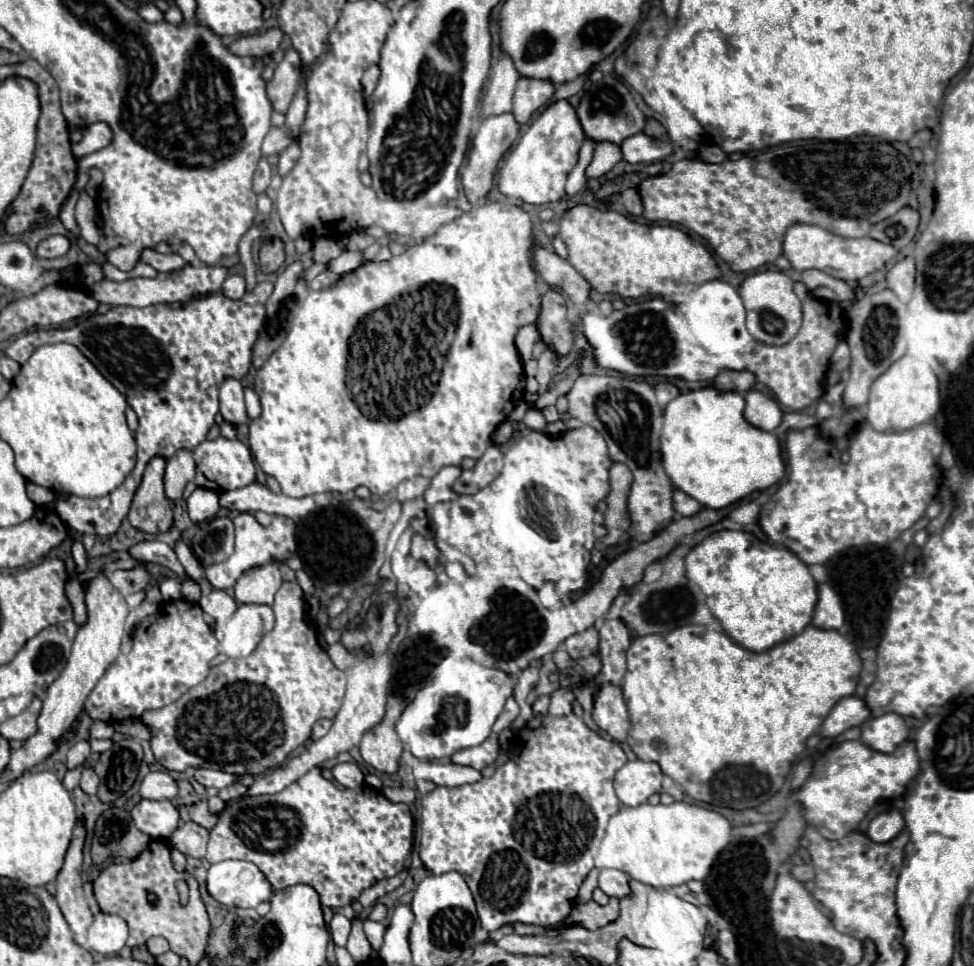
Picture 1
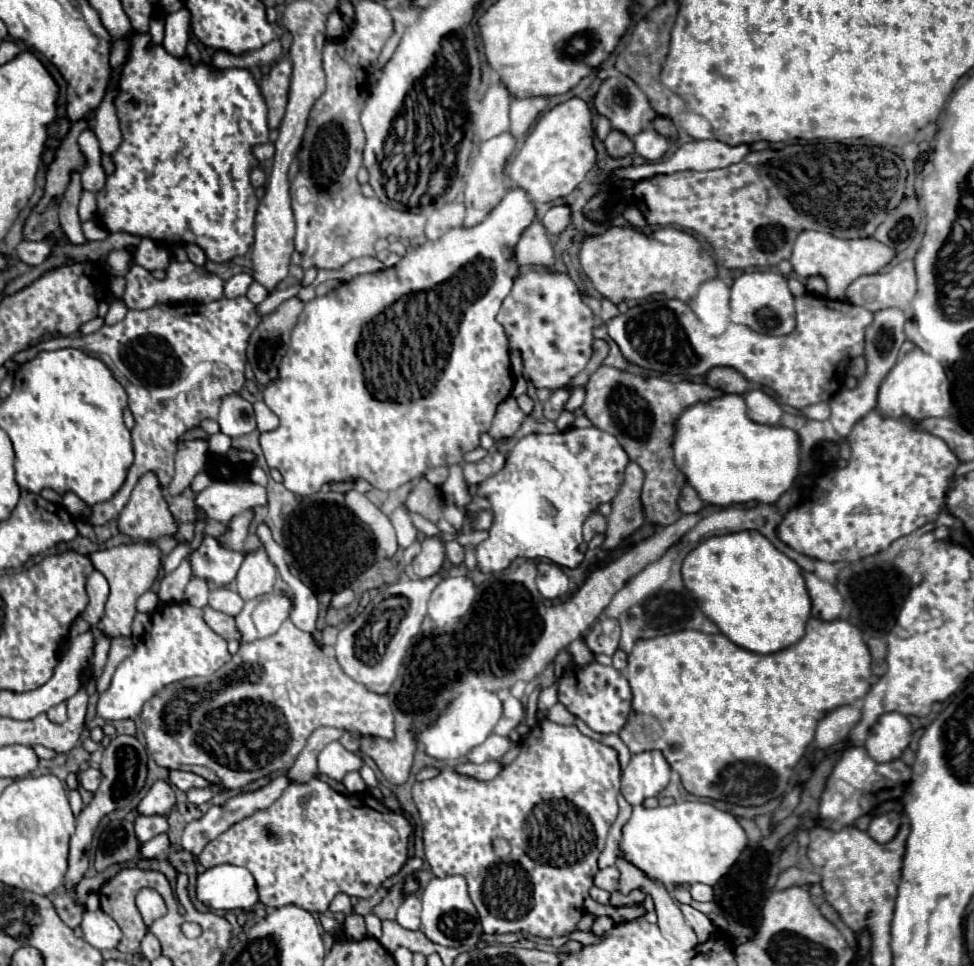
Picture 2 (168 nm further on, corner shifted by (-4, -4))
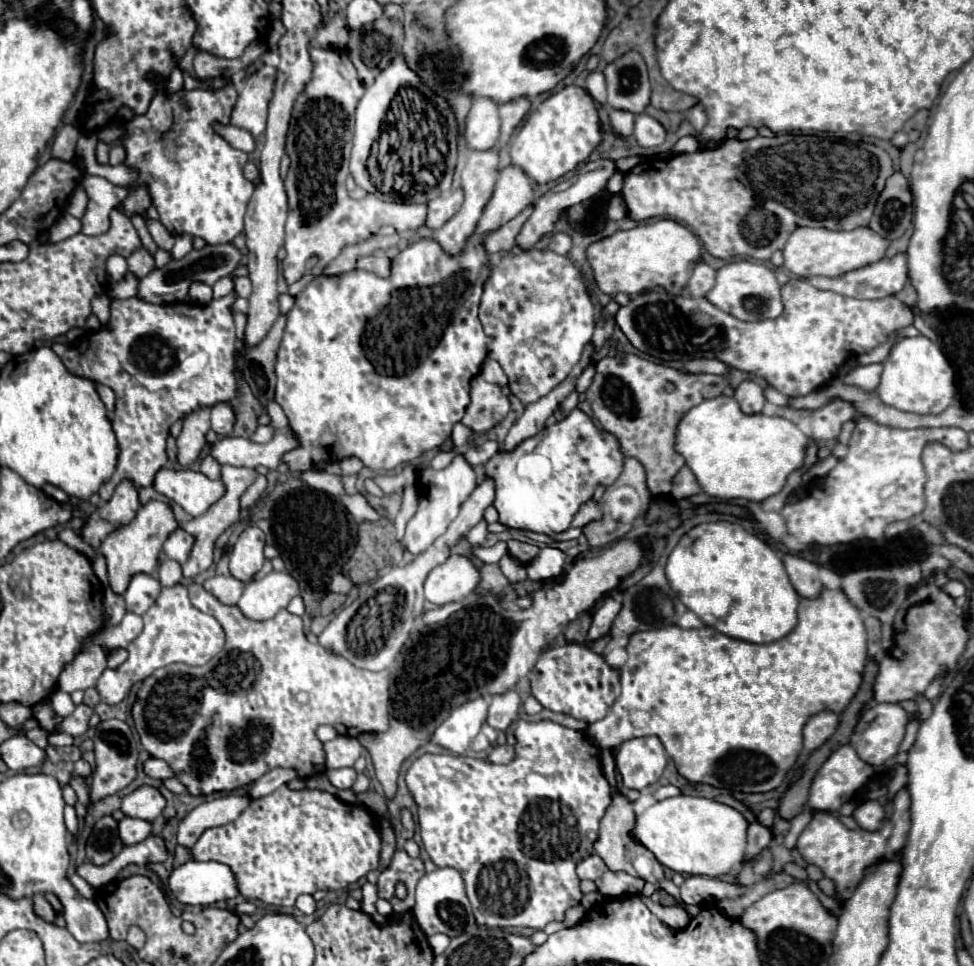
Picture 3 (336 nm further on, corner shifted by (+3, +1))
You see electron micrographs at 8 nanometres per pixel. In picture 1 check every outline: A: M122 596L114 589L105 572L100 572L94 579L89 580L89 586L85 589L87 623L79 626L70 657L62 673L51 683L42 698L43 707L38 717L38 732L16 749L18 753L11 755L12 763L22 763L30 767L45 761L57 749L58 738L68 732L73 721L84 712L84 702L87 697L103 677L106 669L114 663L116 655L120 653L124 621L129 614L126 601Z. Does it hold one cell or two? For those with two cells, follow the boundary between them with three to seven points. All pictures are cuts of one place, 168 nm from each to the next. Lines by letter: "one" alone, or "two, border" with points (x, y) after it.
A: one

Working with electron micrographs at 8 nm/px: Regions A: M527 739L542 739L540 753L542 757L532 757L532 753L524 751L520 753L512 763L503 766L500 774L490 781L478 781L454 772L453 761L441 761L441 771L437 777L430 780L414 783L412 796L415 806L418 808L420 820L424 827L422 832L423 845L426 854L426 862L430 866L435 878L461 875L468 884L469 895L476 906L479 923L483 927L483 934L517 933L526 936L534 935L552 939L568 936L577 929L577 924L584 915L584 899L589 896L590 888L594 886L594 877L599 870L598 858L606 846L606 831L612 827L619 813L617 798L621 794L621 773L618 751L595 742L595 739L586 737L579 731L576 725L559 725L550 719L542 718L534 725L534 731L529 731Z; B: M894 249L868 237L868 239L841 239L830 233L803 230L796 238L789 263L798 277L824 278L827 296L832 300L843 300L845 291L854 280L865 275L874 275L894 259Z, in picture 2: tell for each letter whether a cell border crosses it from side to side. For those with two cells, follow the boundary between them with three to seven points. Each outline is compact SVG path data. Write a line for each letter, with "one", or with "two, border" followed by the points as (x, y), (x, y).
A: one
B: one

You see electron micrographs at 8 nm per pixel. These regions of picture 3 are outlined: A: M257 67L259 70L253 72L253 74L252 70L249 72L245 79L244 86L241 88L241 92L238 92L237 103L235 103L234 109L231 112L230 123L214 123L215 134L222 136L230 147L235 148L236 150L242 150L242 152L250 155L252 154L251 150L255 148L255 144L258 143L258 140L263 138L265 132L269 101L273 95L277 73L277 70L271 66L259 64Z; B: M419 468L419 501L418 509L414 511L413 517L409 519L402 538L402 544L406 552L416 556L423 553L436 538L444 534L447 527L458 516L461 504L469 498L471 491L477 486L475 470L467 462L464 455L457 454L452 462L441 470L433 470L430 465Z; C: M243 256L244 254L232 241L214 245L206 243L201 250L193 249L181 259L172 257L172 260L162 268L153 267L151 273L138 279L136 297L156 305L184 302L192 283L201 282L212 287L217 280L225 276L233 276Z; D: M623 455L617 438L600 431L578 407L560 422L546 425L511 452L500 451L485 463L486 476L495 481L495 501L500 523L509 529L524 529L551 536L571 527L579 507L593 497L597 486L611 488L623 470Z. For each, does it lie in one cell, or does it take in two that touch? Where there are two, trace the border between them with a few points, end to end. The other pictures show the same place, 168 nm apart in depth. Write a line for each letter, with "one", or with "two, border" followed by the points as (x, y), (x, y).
A: two, border (230, 122), (232, 125), (248, 131), (257, 140)
B: one
C: one
D: one

